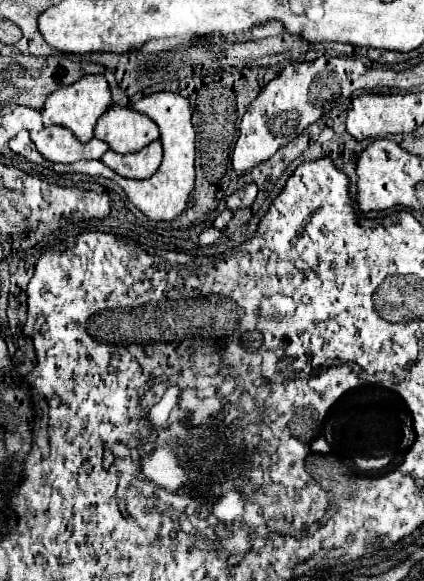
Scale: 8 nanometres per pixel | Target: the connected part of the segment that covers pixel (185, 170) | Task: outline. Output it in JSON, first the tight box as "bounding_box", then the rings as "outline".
{"bounding_box":[46,92,194,220],"outline":[[[156,92],[144,100],[140,100],[138,104],[134,104],[132,108],[136,108],[138,112],[150,116],[158,128],[160,128],[160,142],[164,148],[164,158],[160,168],[156,170],[154,176],[134,182],[128,178],[118,176],[116,172],[108,170],[106,164],[102,164],[100,160],[82,160],[76,164],[46,164],[48,168],[52,168],[58,174],[68,174],[68,172],[80,172],[80,174],[88,174],[88,176],[102,176],[102,178],[110,178],[114,180],[128,196],[128,200],[150,220],[172,220],[178,214],[182,214],[182,210],[188,204],[188,196],[194,188],[194,128],[192,128],[192,108],[190,102],[180,96],[180,94],[172,94],[172,92]]]}

